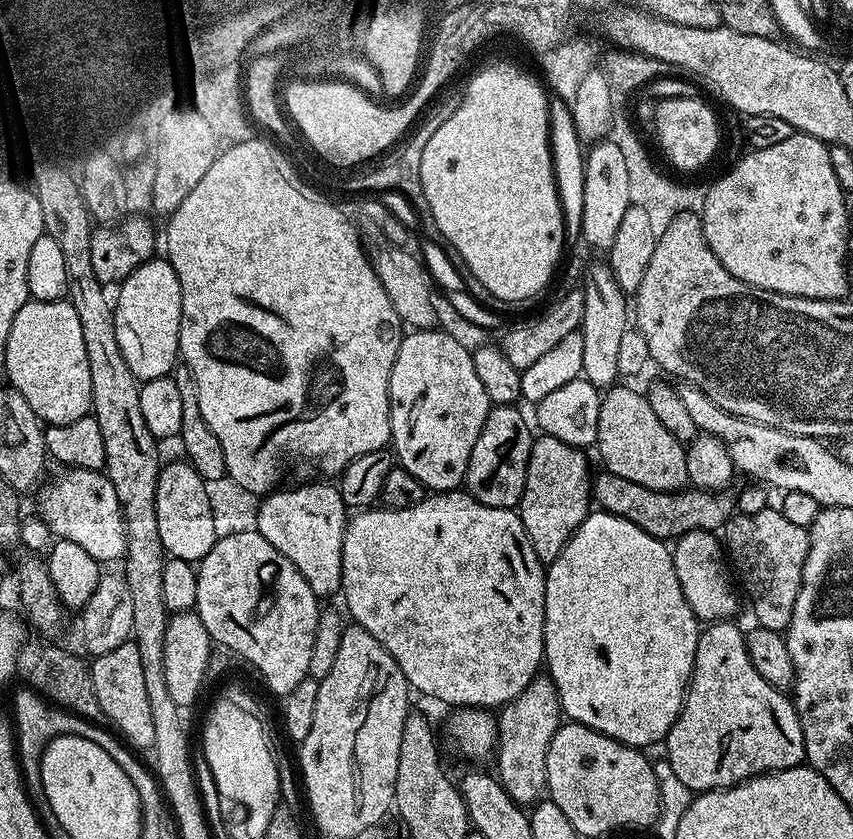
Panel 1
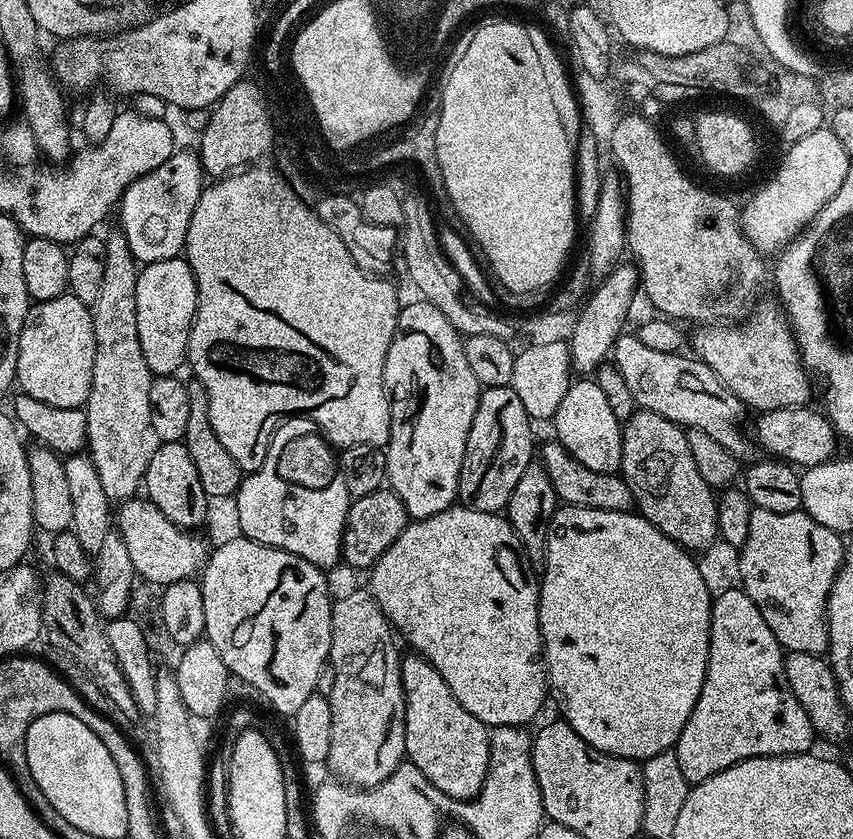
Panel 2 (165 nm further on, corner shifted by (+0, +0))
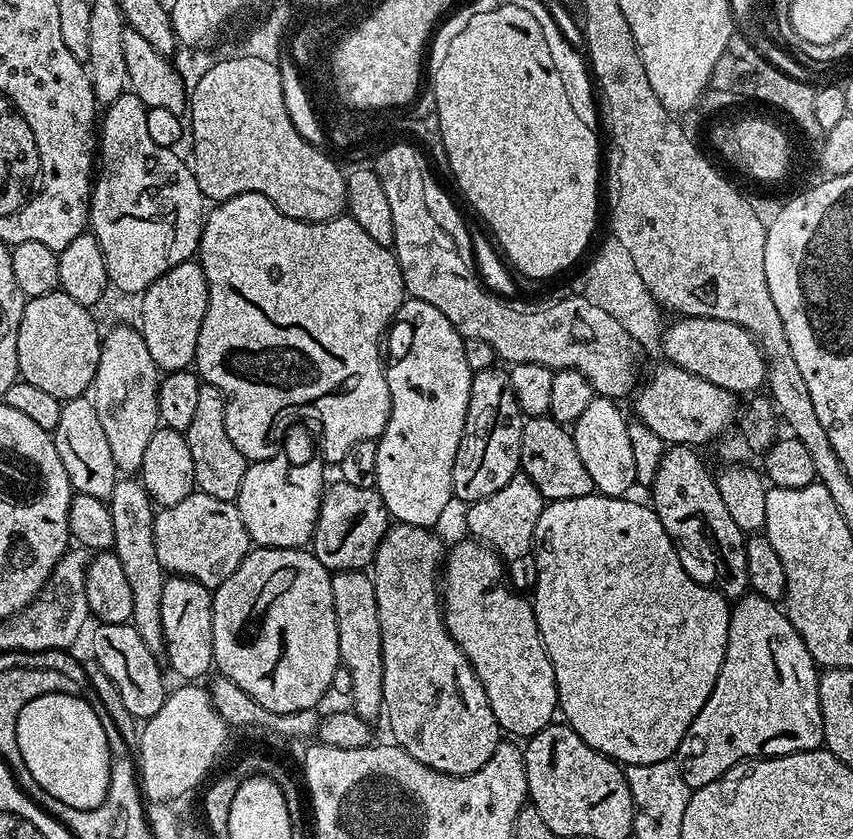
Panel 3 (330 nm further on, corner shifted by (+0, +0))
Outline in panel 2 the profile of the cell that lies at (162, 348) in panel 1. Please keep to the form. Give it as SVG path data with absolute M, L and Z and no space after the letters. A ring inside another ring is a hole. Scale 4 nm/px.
M175 256L140 268L136 287L138 342L142 342L142 355L153 377L170 376L179 373L180 367L185 367L197 302L196 279L187 259Z

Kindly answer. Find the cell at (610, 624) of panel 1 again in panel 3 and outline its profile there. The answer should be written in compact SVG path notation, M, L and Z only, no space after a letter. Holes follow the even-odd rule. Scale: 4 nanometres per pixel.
M593 494L545 503L536 527L536 600L534 596L531 601L536 612L540 641L544 644L544 653L550 658L554 670L556 698L562 716L564 712L563 719L568 727L574 729L594 750L624 766L662 762L675 757L690 722L694 722L698 710L706 706L706 698L710 698L710 690L714 690L714 682L718 682L718 670L722 670L726 654L730 615L730 604L724 593L709 588L706 584L694 582L694 578L686 574L676 553L676 544L670 538L670 534L666 534L656 511L647 503L639 504L632 499Z

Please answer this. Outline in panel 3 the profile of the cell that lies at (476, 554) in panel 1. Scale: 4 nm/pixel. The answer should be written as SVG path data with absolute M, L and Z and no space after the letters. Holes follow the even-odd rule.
M467 539L449 550L448 561L442 564L444 625L480 679L501 729L527 738L553 723L552 715L557 715L552 663L544 653L529 597L496 584L504 576L501 557L489 545Z

